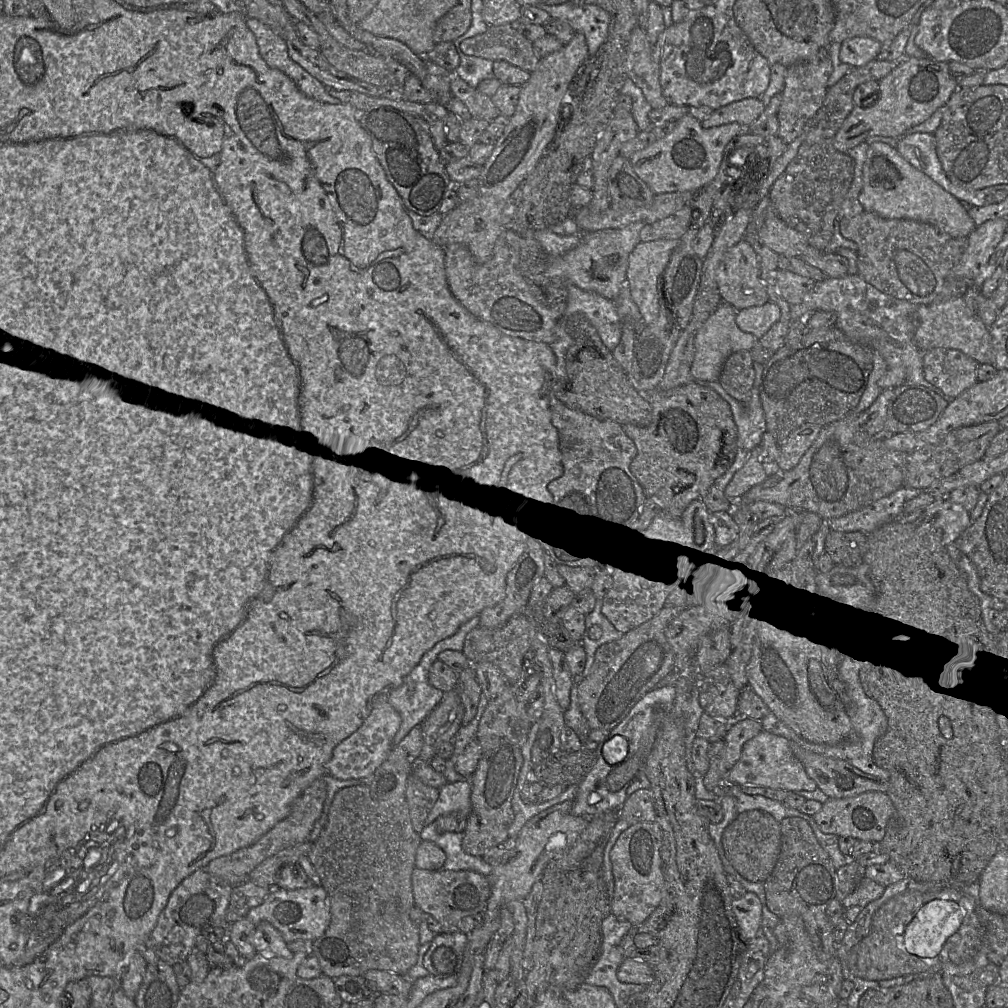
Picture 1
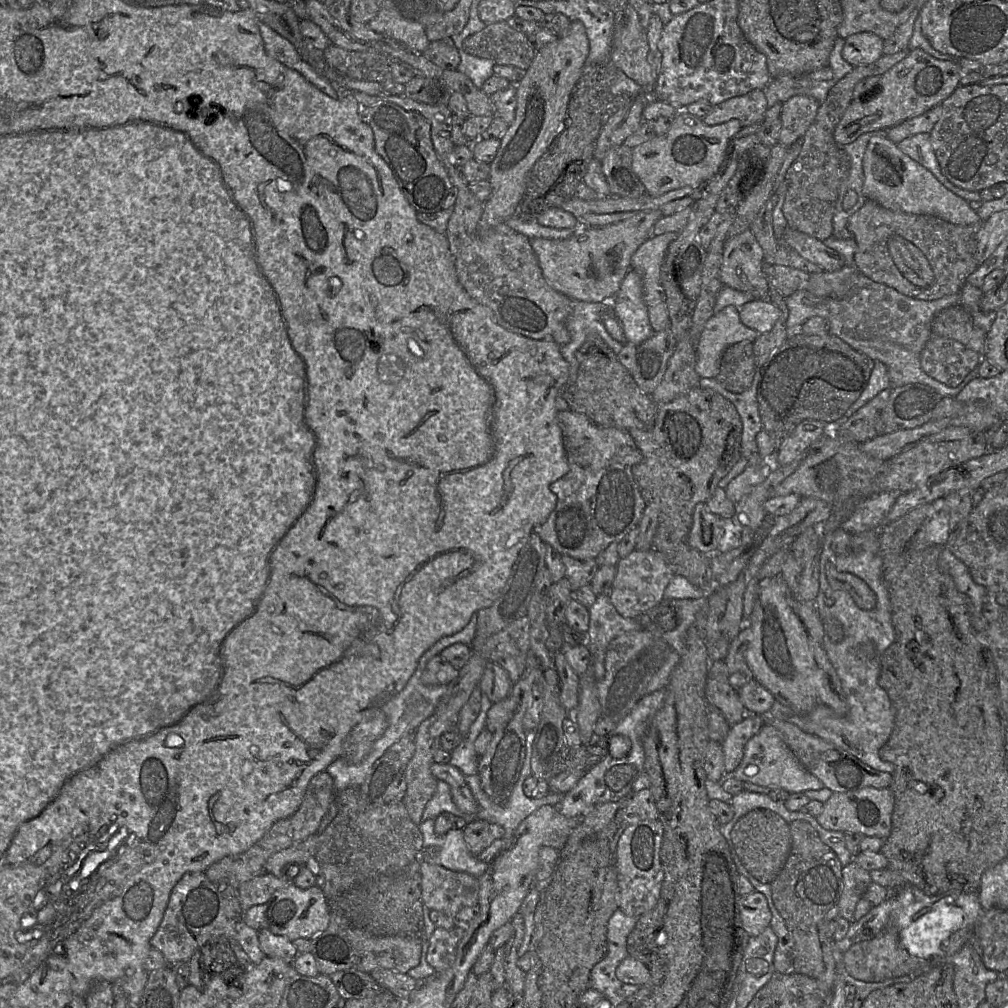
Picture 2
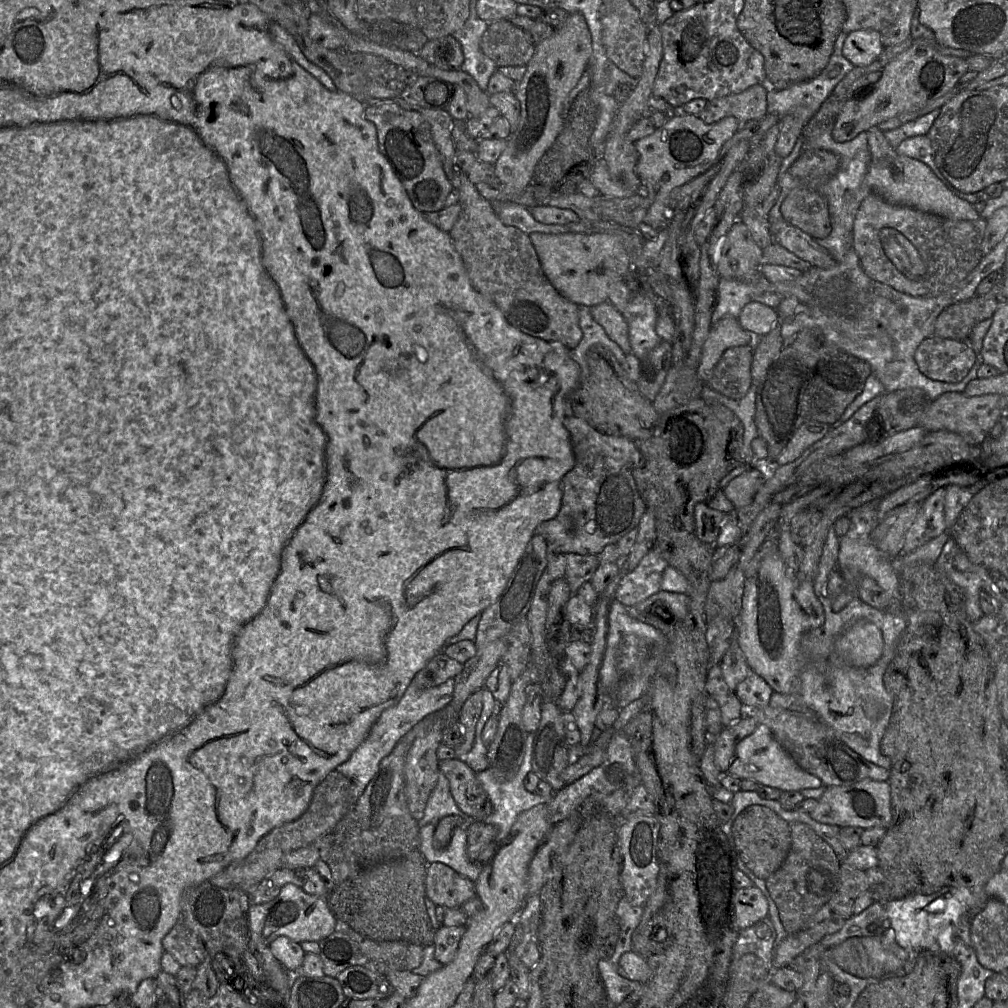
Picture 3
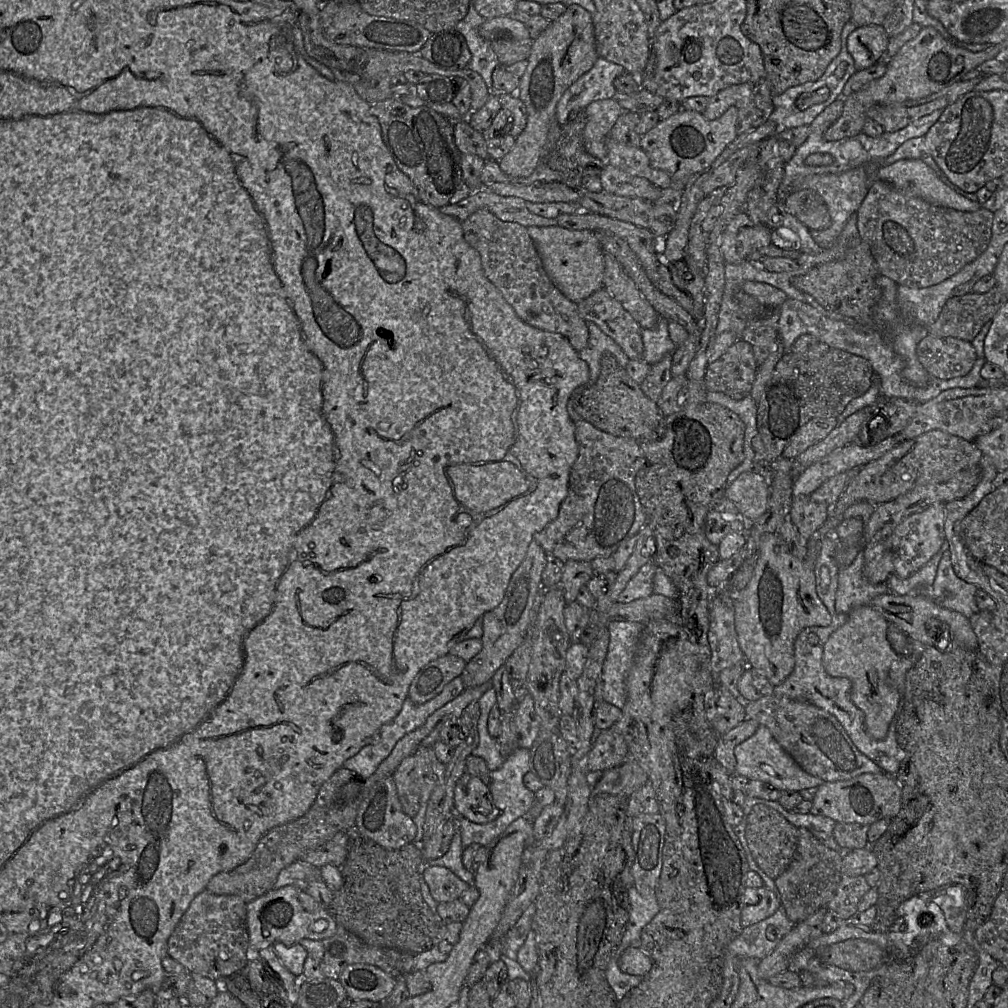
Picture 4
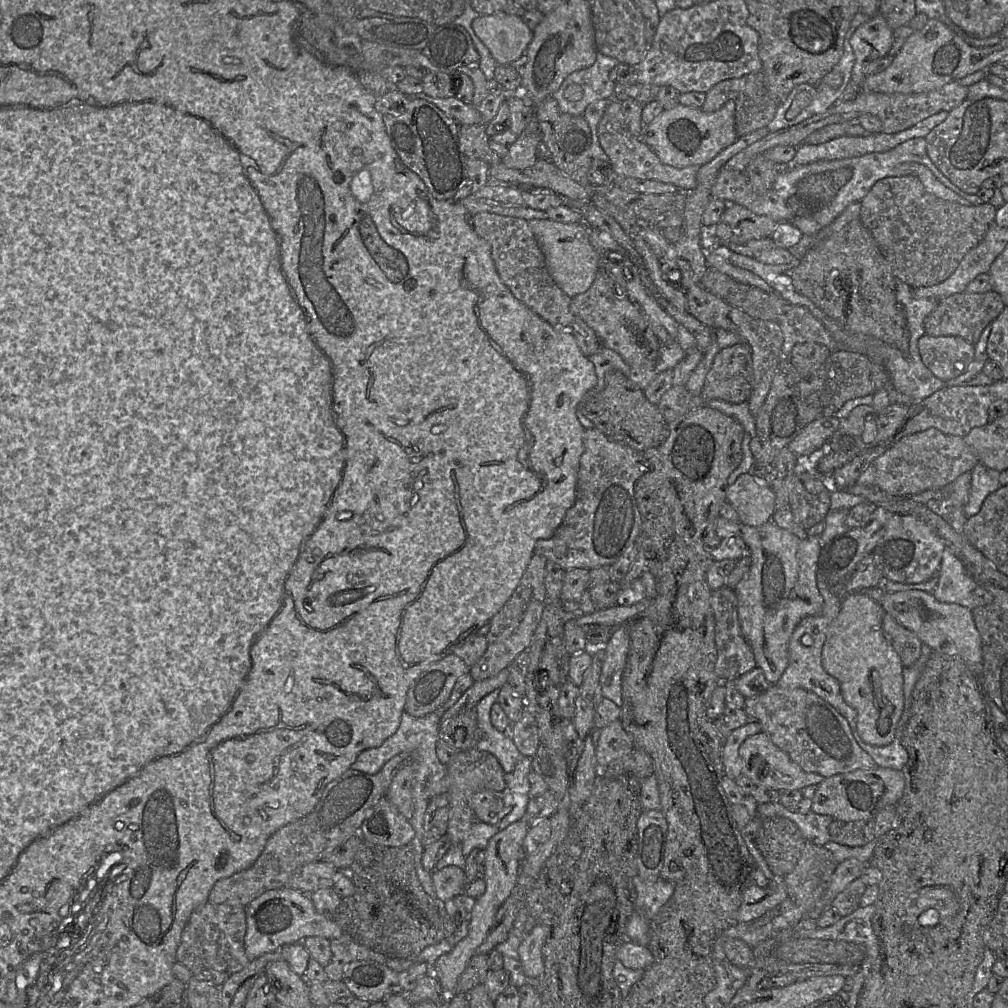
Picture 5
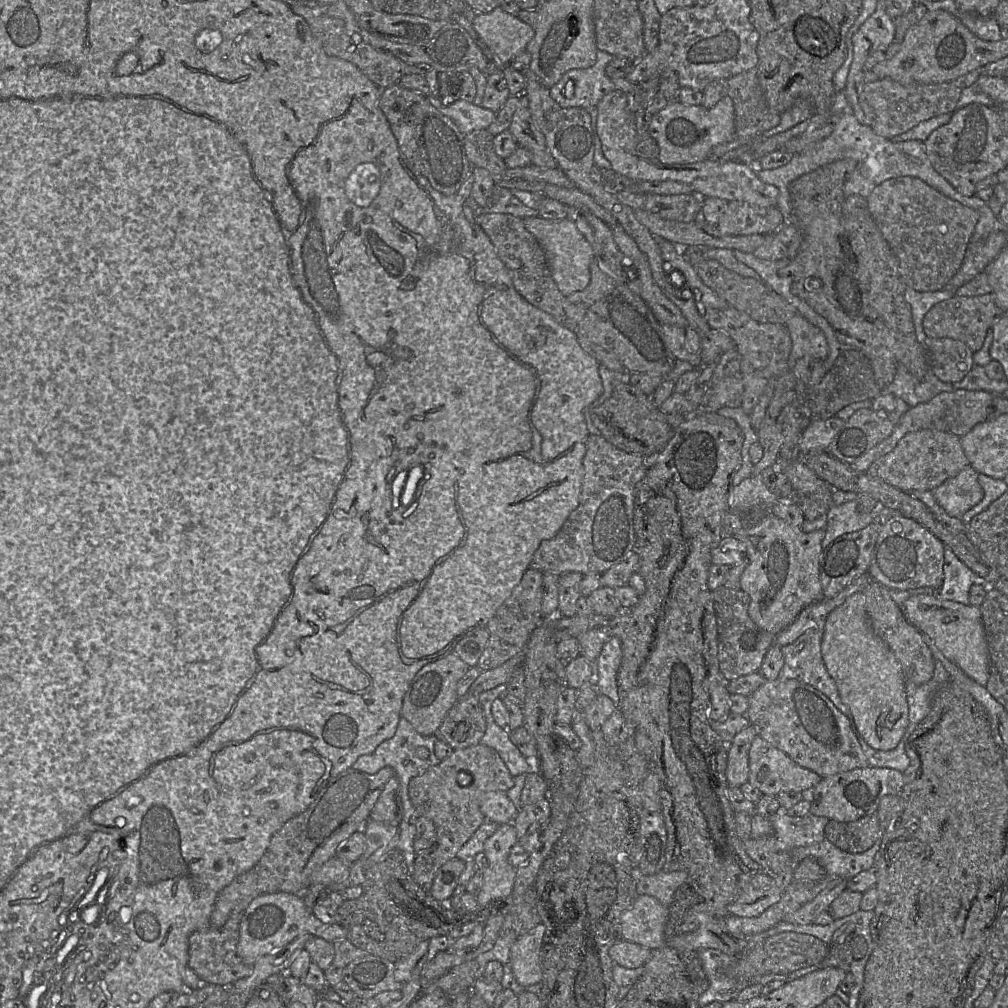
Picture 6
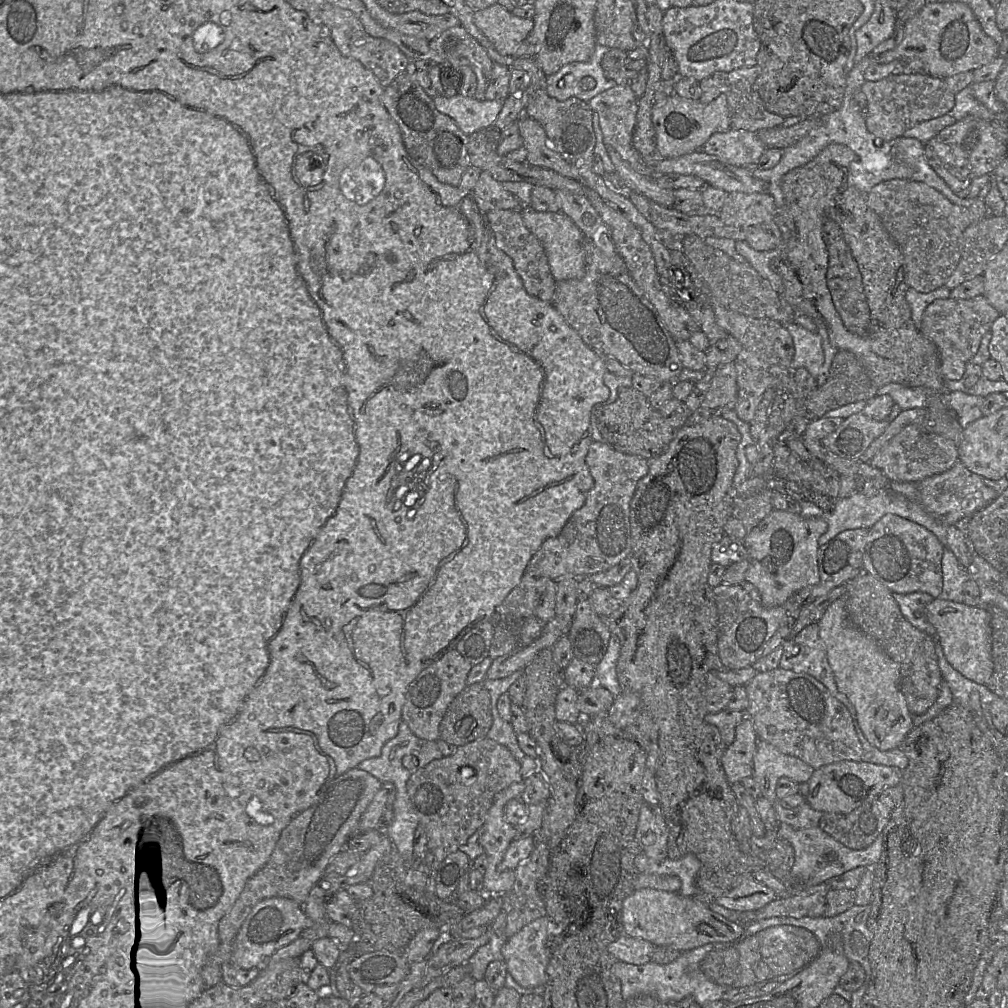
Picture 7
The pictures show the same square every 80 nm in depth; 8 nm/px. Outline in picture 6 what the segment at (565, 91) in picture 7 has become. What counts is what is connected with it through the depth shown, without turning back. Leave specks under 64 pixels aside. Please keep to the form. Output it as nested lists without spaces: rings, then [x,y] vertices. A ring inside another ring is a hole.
[[[597,50],[596,63],[585,69],[572,69],[549,89],[550,96],[560,107],[581,107],[589,109],[608,93],[615,90],[614,83],[606,75],[607,64],[613,59],[608,52]],[[568,81],[574,82],[574,95],[571,98],[563,96],[563,89]]]

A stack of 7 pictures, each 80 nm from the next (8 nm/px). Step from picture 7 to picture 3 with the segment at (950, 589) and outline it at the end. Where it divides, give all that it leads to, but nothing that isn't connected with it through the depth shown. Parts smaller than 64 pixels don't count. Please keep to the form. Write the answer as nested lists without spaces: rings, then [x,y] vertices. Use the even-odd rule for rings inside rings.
[[[952,539],[945,544],[935,568],[962,590],[969,621],[978,621],[983,616],[979,594],[984,591],[985,584],[994,585],[989,571],[972,566]]]

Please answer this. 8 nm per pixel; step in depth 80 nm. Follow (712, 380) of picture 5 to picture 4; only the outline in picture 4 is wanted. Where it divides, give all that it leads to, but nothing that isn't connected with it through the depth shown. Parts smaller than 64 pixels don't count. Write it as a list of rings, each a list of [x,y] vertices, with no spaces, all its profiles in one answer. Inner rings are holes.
[[[738,339],[708,365],[704,377],[706,389],[741,400],[750,395],[758,367],[752,345]]]

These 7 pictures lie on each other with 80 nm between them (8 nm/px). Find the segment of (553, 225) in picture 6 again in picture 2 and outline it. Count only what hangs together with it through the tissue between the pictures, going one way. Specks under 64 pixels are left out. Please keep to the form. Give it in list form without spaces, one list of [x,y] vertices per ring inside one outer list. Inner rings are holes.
[[[646,210],[611,225],[579,228],[569,238],[531,239],[542,274],[548,284],[571,300],[611,303],[631,269],[631,258],[651,236],[652,228],[664,215],[659,210]]]

